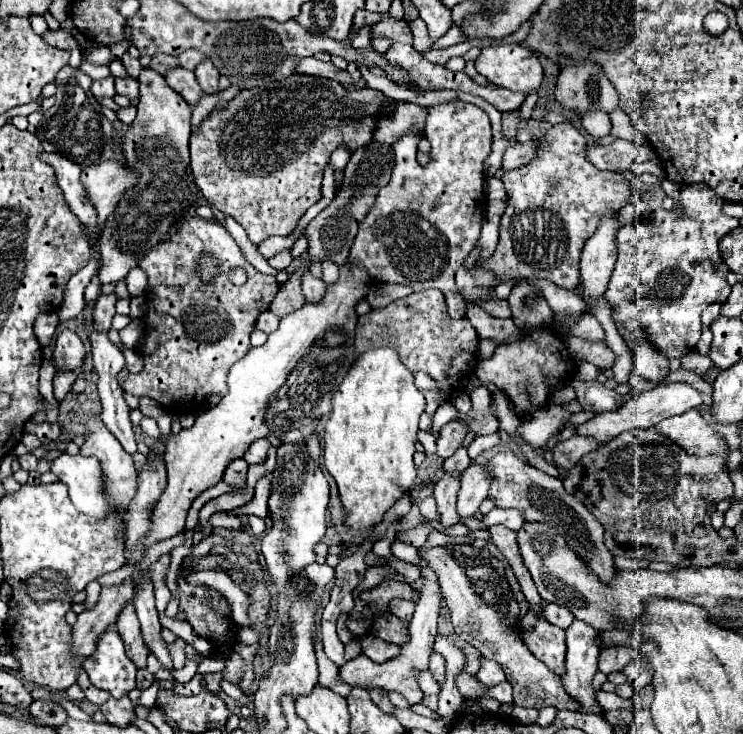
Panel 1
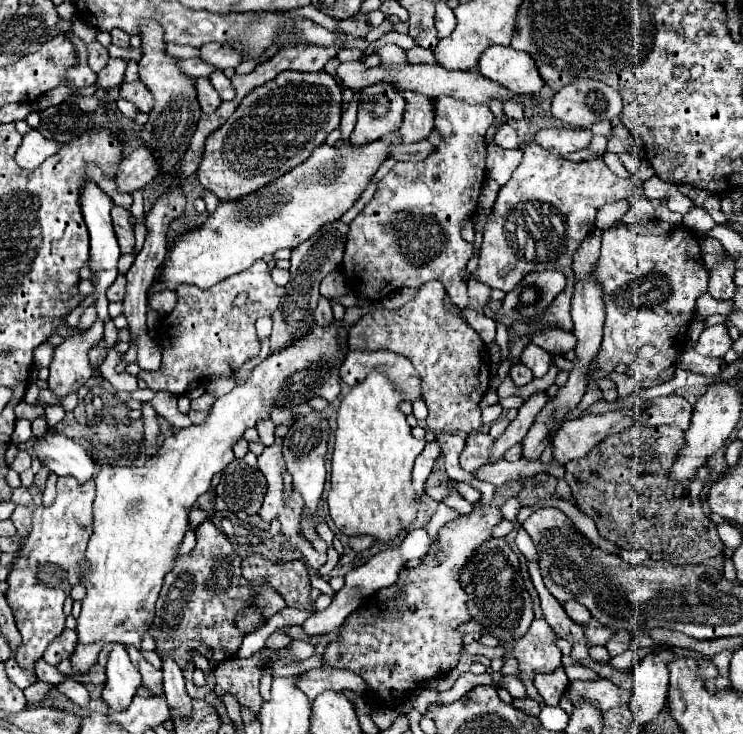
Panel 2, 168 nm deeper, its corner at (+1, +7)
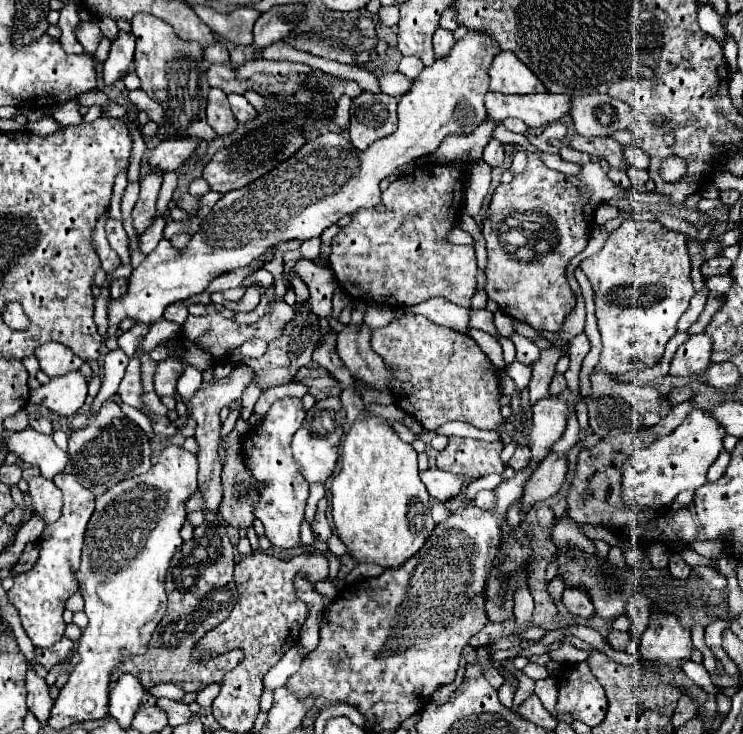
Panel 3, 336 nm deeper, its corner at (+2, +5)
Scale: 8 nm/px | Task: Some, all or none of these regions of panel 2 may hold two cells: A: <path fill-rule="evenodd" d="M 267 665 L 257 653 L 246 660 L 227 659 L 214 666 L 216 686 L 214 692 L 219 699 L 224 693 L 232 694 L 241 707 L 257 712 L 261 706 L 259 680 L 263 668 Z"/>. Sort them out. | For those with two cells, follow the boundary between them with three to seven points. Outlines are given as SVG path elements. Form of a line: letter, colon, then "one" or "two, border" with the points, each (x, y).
A: one

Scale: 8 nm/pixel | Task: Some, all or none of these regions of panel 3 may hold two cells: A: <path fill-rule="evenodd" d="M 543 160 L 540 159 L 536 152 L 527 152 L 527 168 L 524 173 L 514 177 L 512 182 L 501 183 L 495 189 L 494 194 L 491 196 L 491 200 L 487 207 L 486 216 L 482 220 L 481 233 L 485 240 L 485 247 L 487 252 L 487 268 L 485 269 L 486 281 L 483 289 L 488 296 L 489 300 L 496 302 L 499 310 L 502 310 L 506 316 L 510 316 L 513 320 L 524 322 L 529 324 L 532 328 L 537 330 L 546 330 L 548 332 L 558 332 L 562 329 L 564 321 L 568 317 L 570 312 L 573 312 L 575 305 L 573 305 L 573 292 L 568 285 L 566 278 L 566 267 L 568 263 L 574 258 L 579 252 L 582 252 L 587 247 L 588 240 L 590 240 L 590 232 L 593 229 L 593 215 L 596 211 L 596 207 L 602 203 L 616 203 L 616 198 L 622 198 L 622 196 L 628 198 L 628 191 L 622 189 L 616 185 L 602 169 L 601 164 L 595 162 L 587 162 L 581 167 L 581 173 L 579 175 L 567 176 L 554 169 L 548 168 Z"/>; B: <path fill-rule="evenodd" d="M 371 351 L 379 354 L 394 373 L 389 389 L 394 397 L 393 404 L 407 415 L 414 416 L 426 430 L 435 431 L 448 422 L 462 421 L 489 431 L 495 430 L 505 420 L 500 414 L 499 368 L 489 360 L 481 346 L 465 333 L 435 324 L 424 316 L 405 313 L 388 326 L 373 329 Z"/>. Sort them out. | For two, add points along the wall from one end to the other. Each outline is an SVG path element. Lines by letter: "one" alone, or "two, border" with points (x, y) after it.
A: one
B: one

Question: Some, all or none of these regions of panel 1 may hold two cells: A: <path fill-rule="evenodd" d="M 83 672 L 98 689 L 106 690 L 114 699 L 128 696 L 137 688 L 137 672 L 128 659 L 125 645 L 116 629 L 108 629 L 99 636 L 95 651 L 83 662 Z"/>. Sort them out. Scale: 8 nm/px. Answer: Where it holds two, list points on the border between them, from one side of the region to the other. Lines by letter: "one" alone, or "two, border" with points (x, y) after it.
A: one

